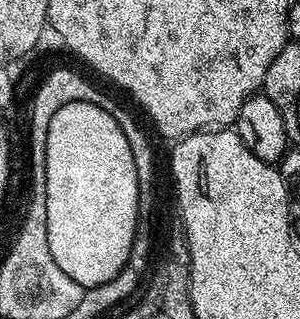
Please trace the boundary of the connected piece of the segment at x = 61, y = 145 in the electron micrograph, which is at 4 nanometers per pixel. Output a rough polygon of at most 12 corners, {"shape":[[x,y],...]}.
{"shape":[[89,103],[46,136],[48,247],[83,287],[126,266],[136,164]]}

